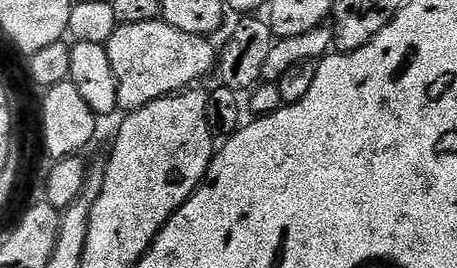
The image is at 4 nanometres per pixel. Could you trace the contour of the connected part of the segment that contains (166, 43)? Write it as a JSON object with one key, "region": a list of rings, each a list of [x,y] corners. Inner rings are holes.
{"region":[[[157,18],[135,24],[121,24],[106,43],[108,62],[116,74],[118,107],[127,113],[148,106],[165,96],[187,91],[201,76],[213,73],[216,68],[215,41],[205,36],[184,34],[176,26],[168,26]],[[126,108],[126,109],[125,109]]]}

